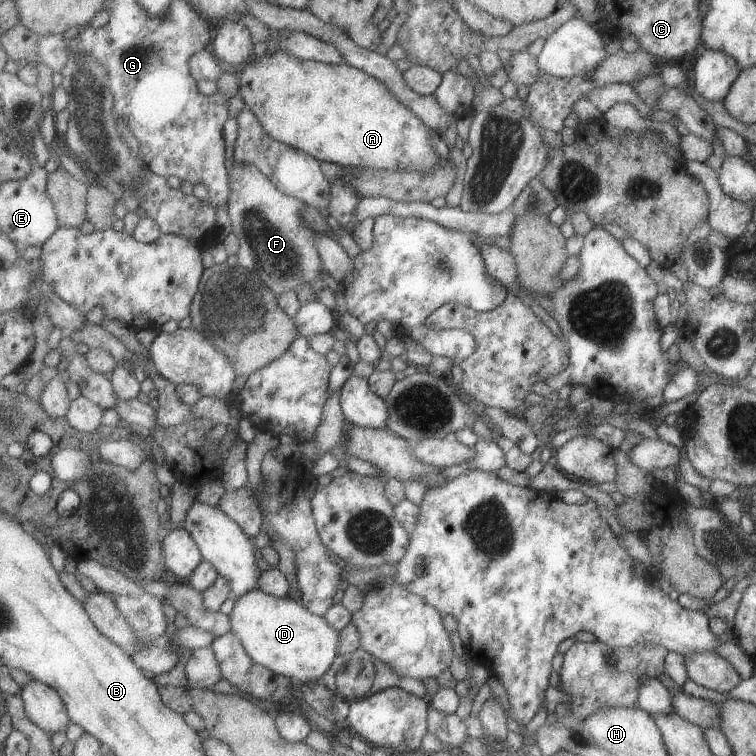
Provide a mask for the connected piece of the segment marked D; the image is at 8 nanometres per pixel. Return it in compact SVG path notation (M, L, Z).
M257 588L251 593L235 597L235 605L229 615L232 618L232 630L241 637L242 644L245 645L255 662L270 668L275 674L289 677L303 685L310 680L322 681L324 674L340 655L338 652L341 633L330 622L327 622L325 617L316 615L302 602L299 604L297 600L292 600L289 596L276 597Z

